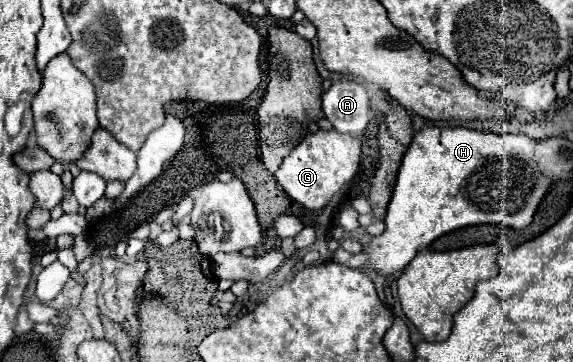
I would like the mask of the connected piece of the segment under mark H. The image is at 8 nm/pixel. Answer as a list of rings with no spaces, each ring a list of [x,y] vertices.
[[[462,126],[422,128],[420,132],[416,132],[408,152],[402,158],[402,166],[396,178],[396,188],[384,218],[386,222],[384,234],[374,238],[368,244],[368,248],[364,248],[358,256],[344,252],[341,247],[338,248],[334,253],[334,262],[344,264],[348,268],[368,266],[378,270],[380,274],[392,274],[408,266],[420,248],[430,246],[436,238],[452,230],[474,224],[506,224],[514,230],[524,230],[532,222],[538,204],[552,186],[550,176],[546,176],[534,160],[536,144],[538,140],[528,138],[524,134],[494,134],[494,132],[480,132]]]

